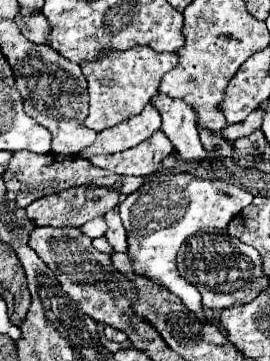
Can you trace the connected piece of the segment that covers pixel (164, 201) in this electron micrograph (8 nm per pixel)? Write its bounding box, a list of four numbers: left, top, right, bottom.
[120,161,252,322]

